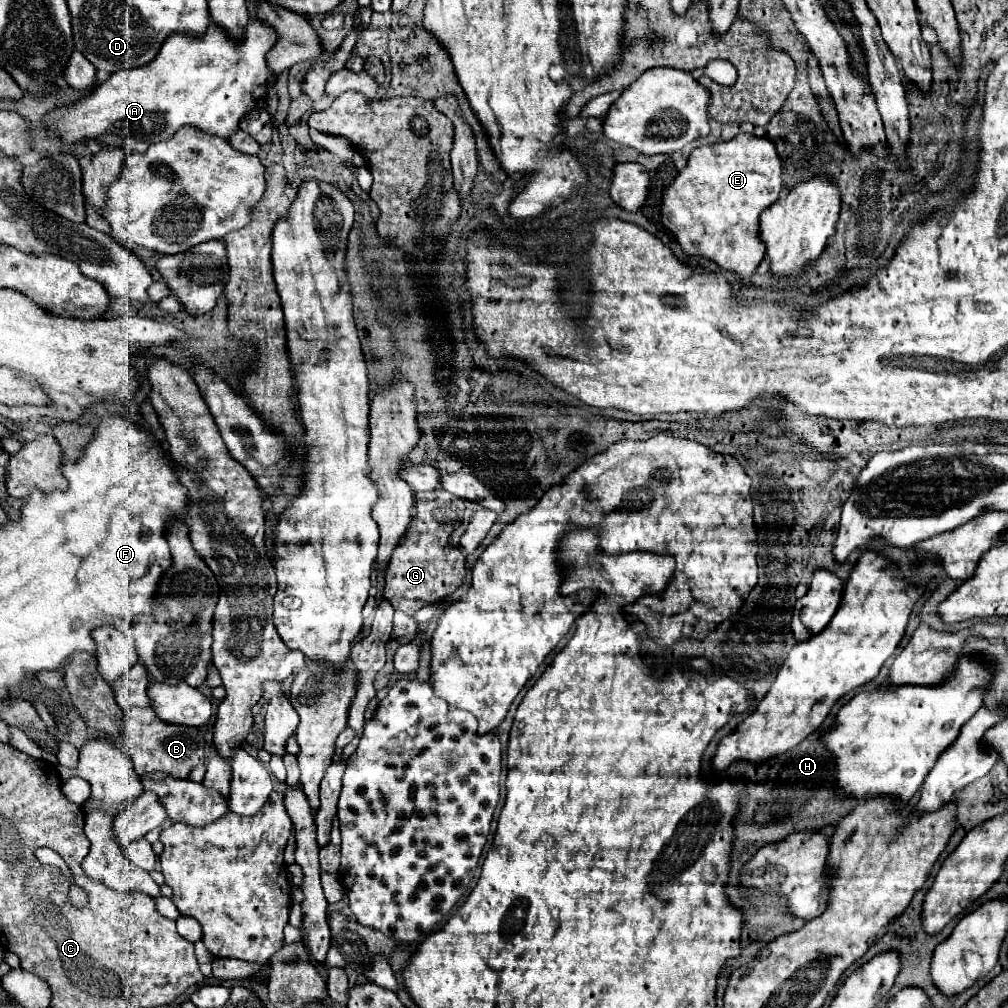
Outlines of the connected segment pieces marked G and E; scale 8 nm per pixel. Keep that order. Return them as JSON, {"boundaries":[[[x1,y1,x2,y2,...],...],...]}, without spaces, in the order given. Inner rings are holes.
{"boundaries":[[[445,489,415,493,417,513,401,537,385,573,385,599,393,609,413,615,425,605,437,603,455,591,465,577,467,555,457,551,459,545,451,541,453,531,463,523,465,505]],[[739,133,731,141,697,147,687,167,663,189,661,223,677,237,689,257,705,257,719,269,749,281,765,257,759,239,759,215,779,199,783,165,773,141]]]}

